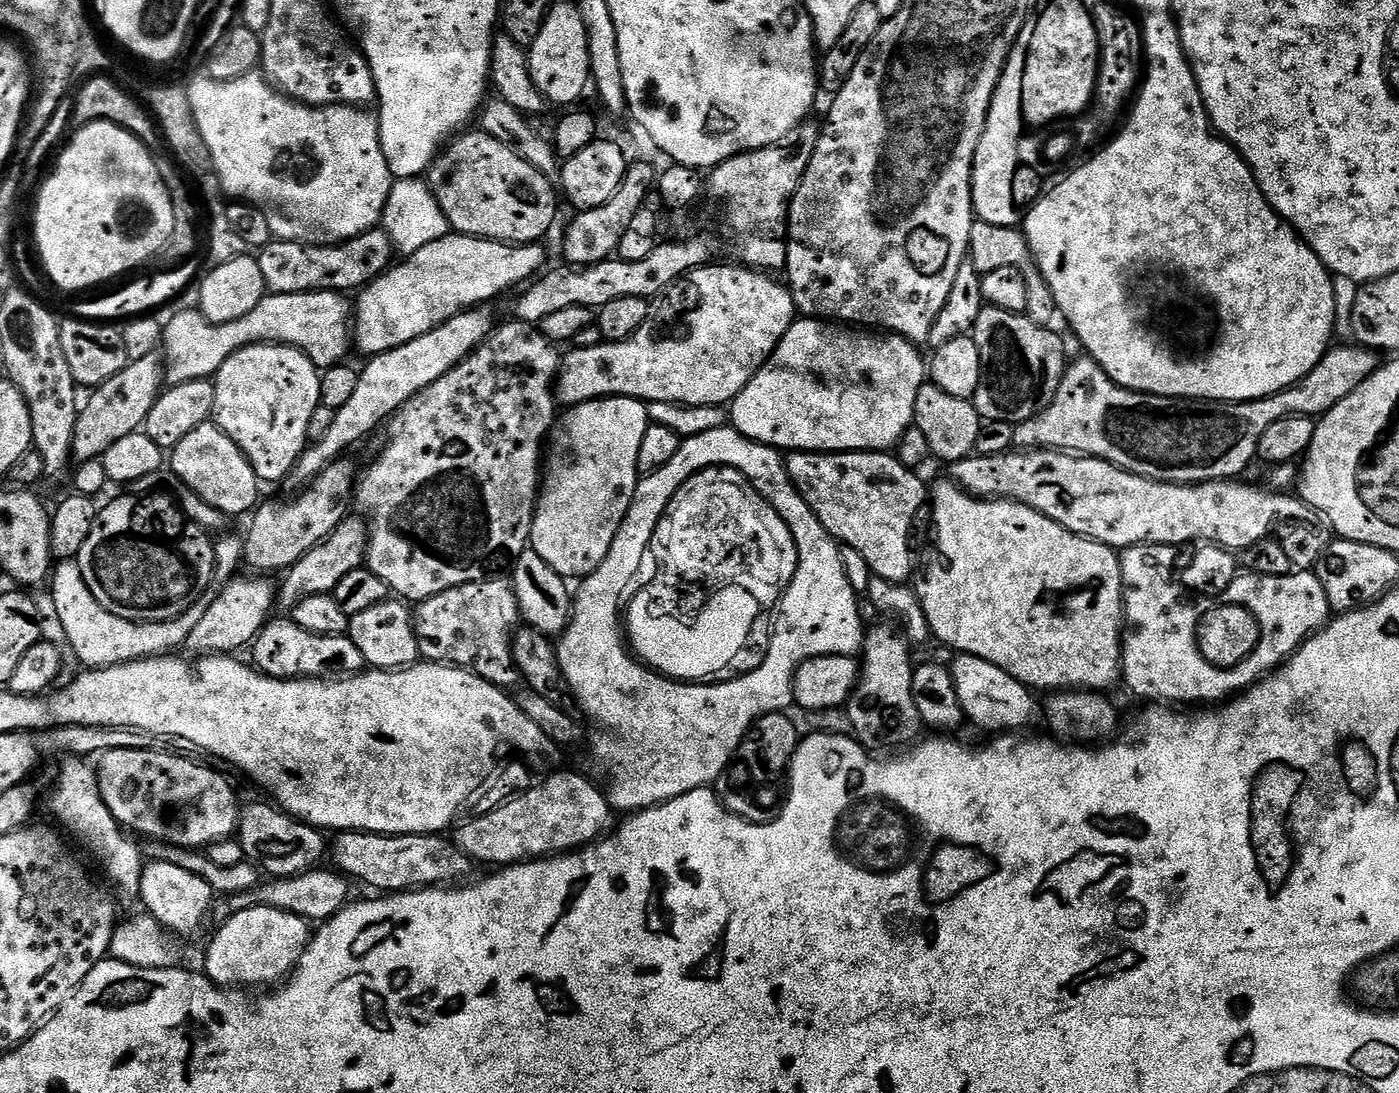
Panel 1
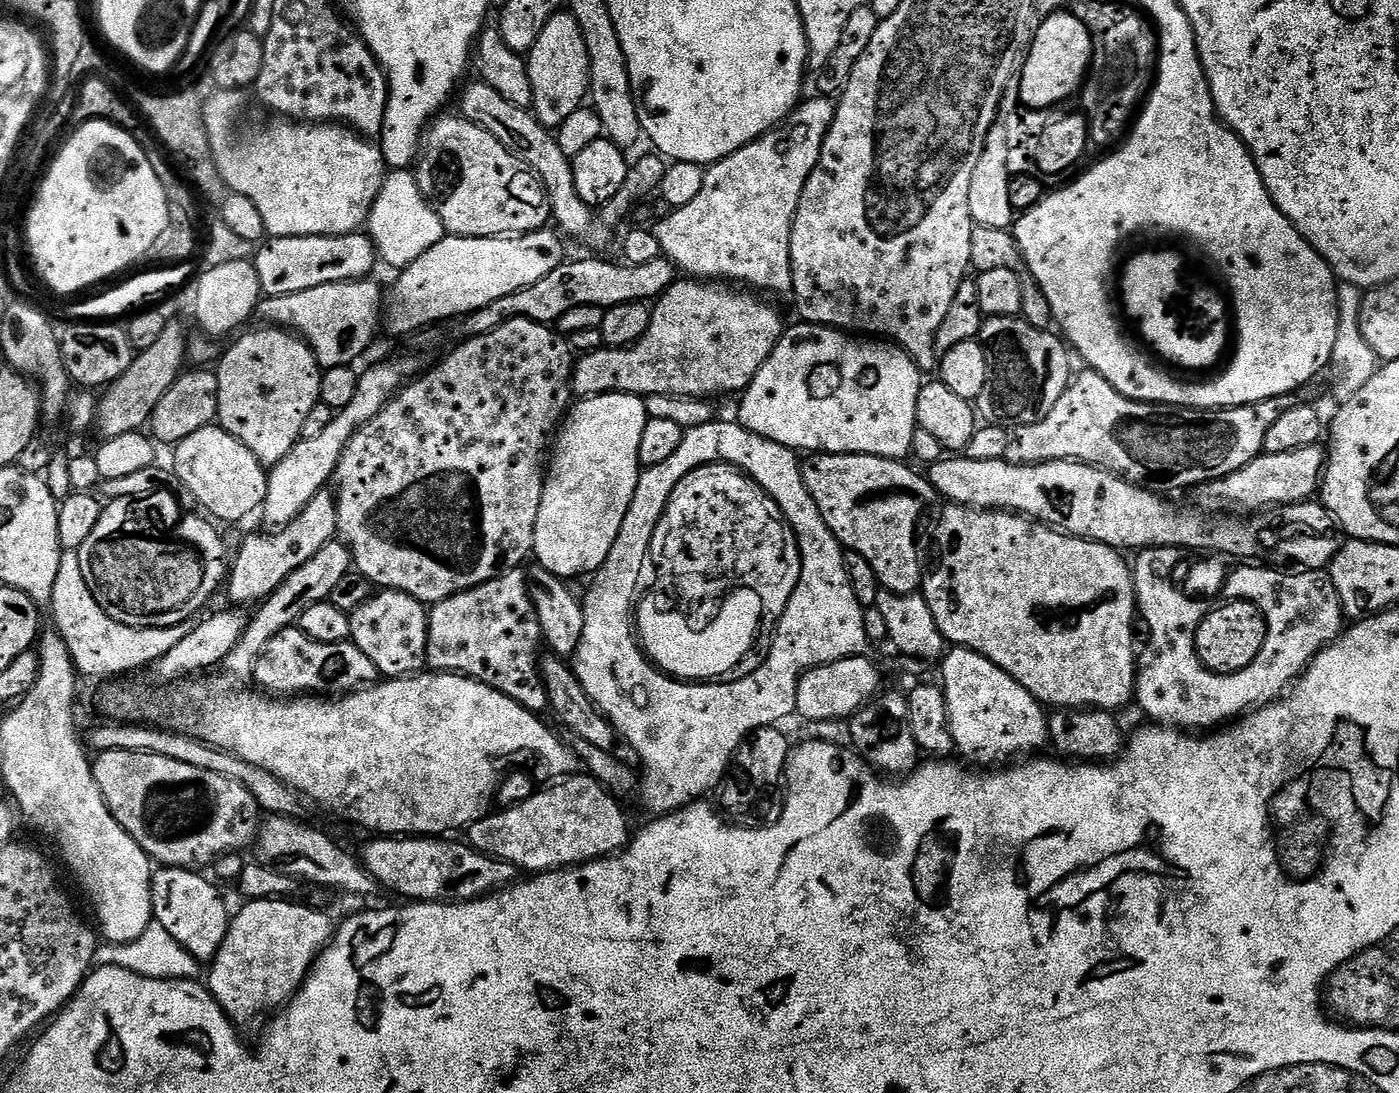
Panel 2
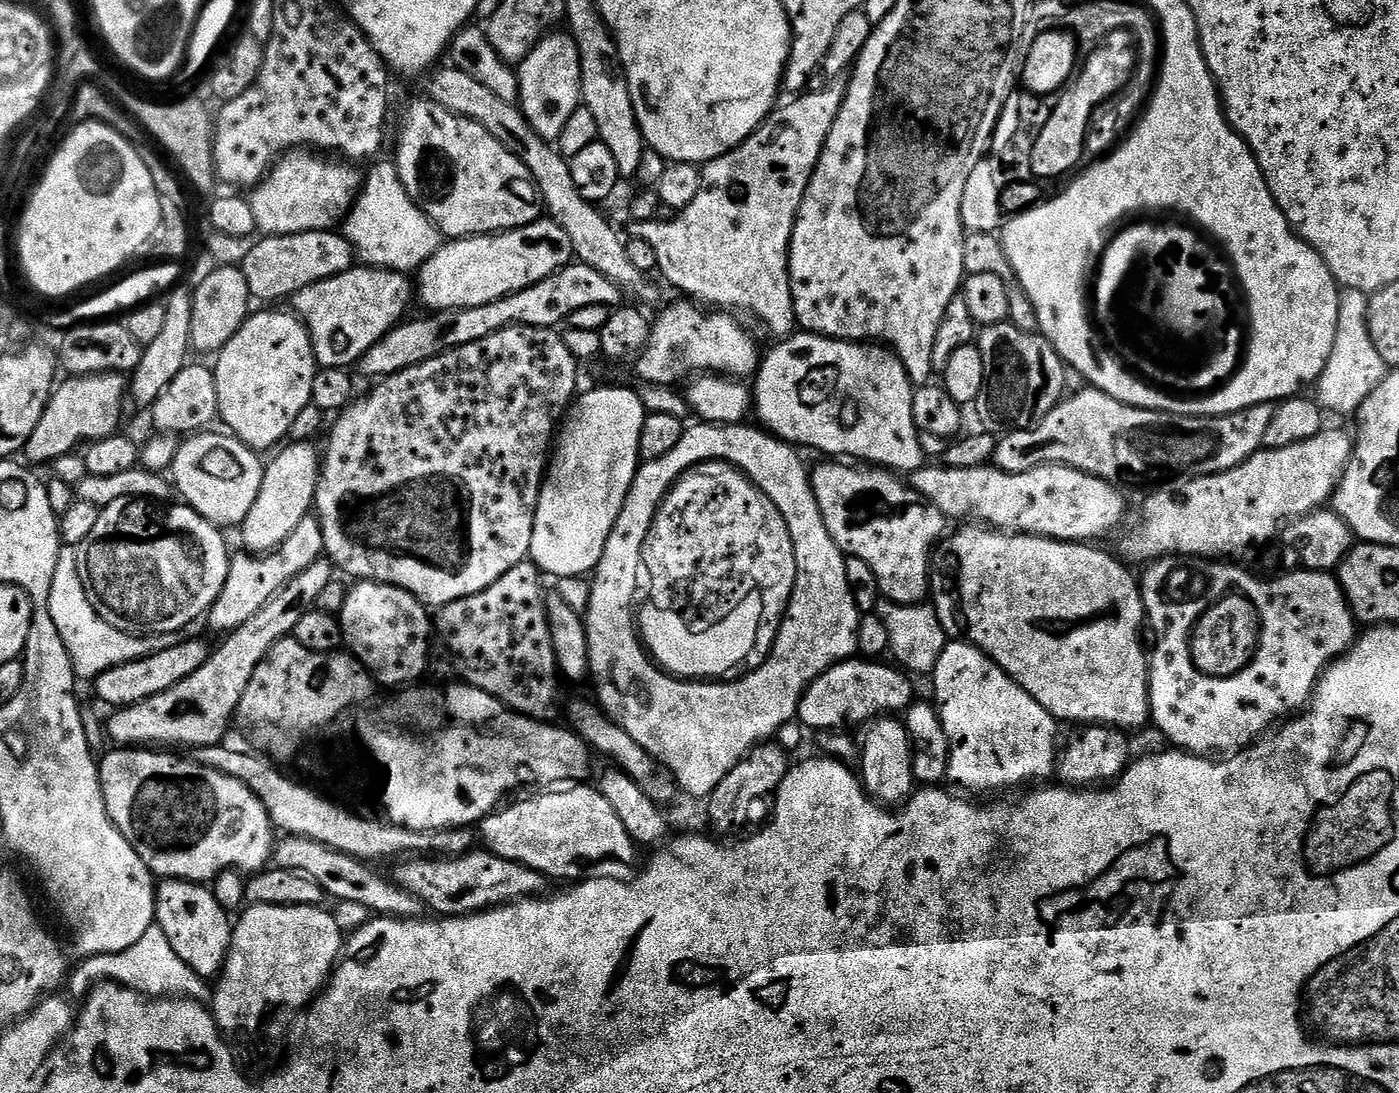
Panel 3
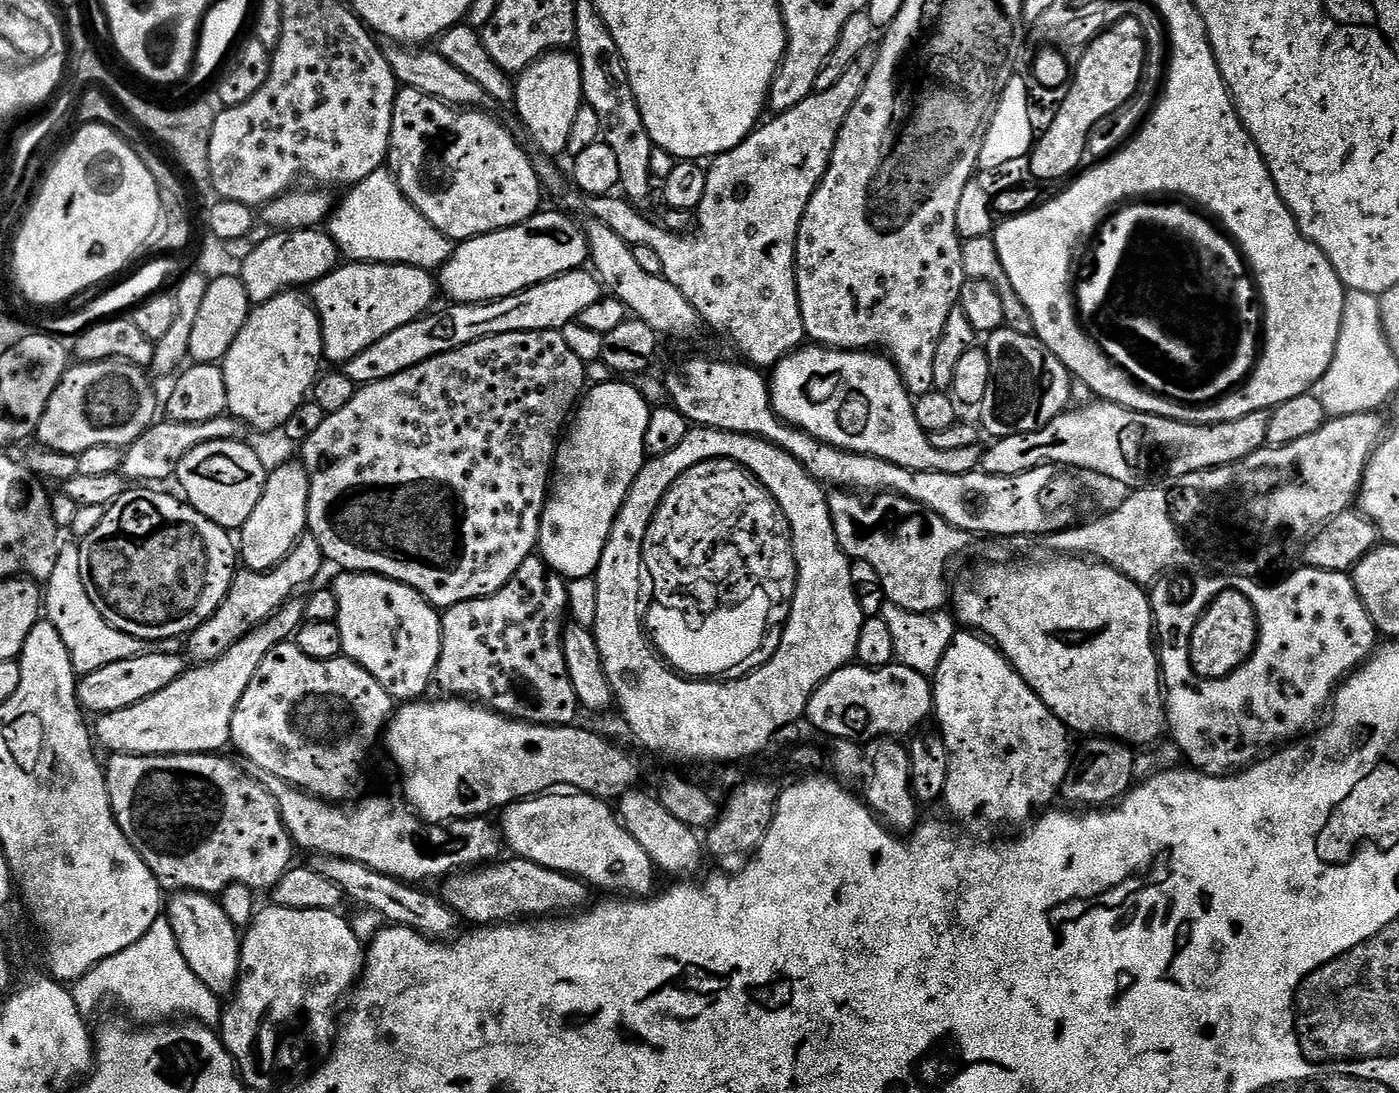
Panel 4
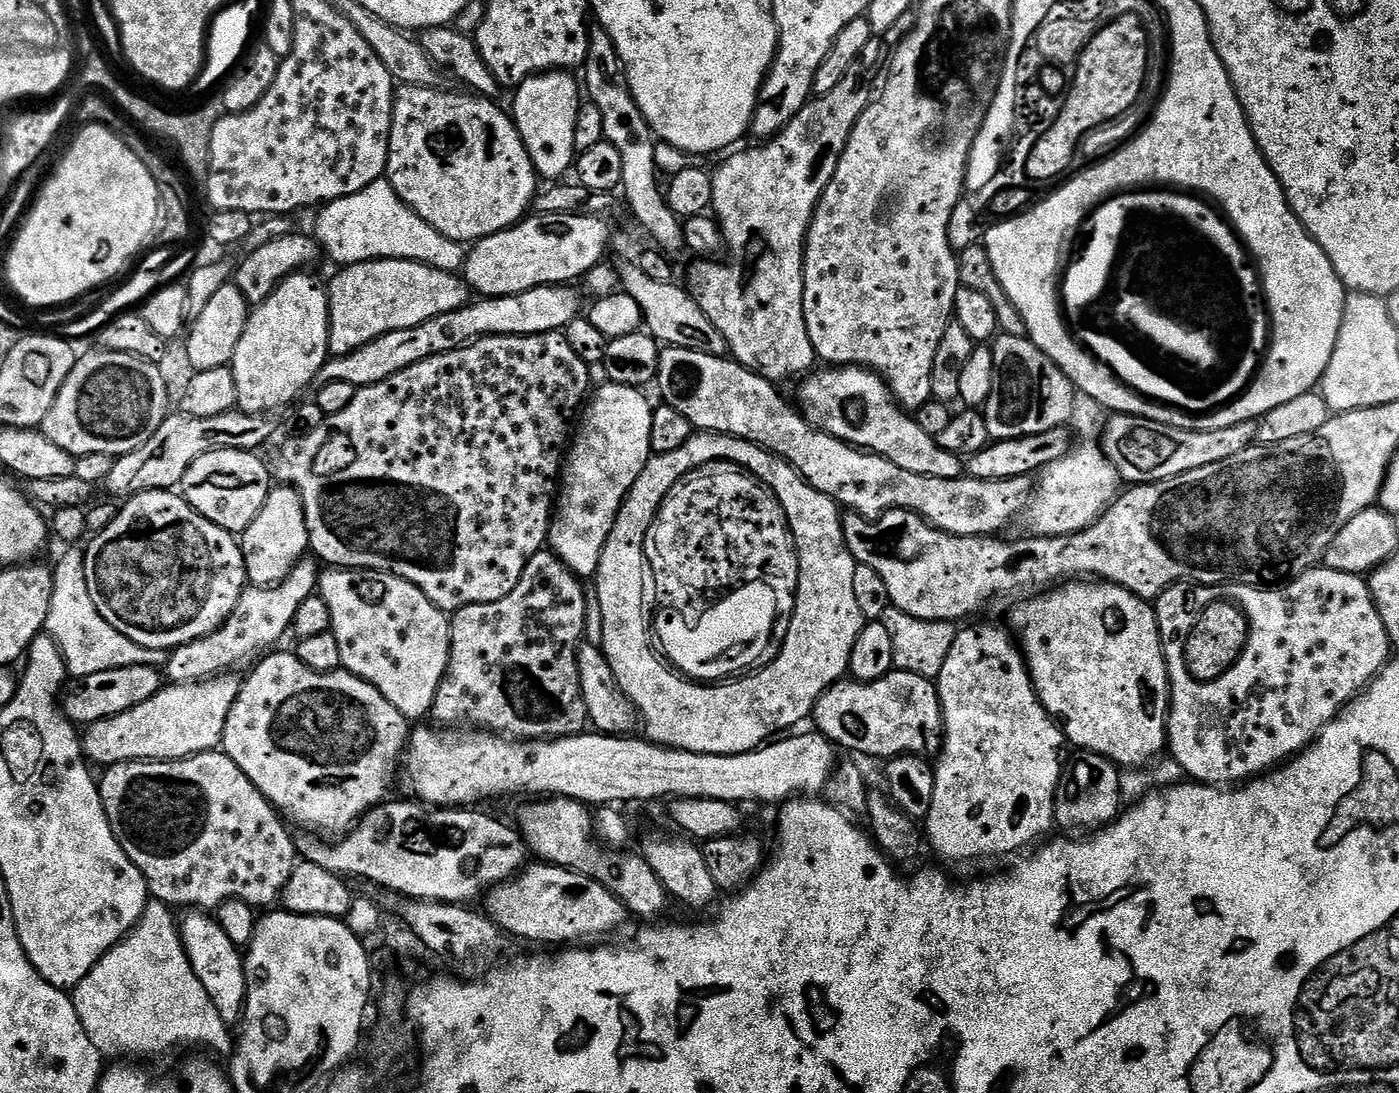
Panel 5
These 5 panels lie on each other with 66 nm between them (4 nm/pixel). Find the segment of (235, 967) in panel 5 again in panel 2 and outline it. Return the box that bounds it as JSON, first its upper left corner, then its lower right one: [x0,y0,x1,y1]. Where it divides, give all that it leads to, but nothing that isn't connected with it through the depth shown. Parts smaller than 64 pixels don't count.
[152,866,230,962]

